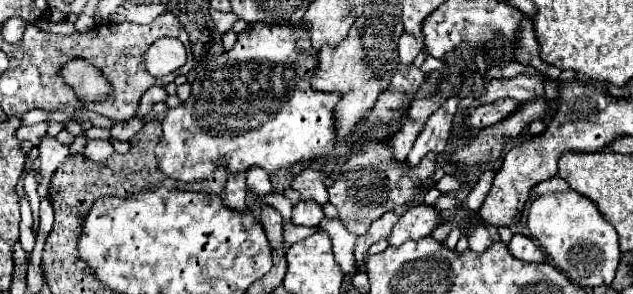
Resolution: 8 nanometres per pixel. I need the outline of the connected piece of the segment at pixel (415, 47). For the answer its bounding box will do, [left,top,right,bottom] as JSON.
[398,33,422,65]

